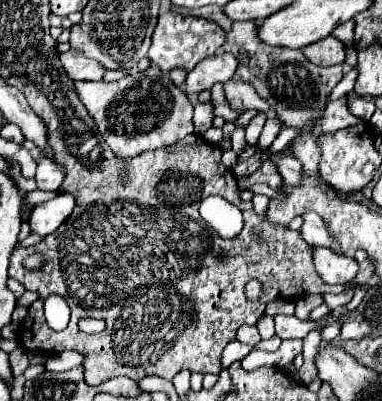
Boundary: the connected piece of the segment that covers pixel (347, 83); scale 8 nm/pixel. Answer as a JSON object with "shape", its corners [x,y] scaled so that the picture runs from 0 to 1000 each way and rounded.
{"shape":[[[921,170],[921,175],[916,175],[916,180],[890,200],[890,209],[880,214],[880,224],[869,224],[869,234],[864,234],[864,244],[859,244],[859,249],[885,249],[885,244],[895,244],[895,239],[916,234],[916,229],[927,224],[932,190],[937,190],[937,180],[932,180],[932,170]]]}

